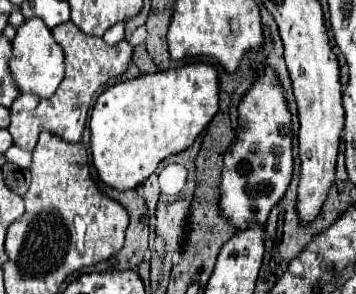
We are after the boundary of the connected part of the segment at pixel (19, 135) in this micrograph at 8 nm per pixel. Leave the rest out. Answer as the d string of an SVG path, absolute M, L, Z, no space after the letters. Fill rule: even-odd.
M71 21L57 25L53 29L53 37L57 39L65 55L65 77L59 89L51 99L35 99L31 95L21 95L11 105L11 125L7 129L13 135L13 143L29 153L35 149L41 131L51 131L53 135L69 143L79 143L95 91L101 89L109 79L125 73L133 59L133 45L127 39L123 39L115 47L109 47L101 37L91 37L83 31L77 31Z

